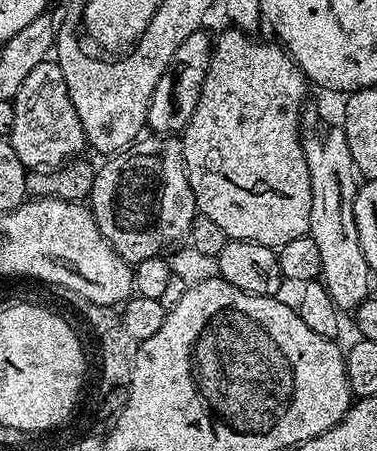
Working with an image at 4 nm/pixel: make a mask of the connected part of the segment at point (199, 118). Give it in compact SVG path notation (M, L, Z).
M227 28L220 38L214 39L201 100L197 100L197 108L186 130L182 131L181 141L196 211L219 225L228 239L253 240L278 248L289 244L289 240L304 237L309 231L311 185L309 164L305 162L303 151L299 106L299 102L307 98L309 83L302 68L282 45L262 42L255 37L259 36Z

